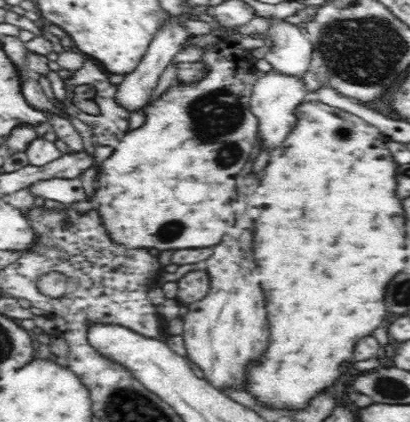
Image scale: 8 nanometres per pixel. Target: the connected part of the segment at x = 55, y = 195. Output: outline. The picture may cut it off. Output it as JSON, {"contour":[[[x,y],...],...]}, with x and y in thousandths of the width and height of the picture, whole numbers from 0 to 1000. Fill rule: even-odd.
{"contour":[[[163,424],[110,427],[76,438],[80,464],[100,462],[120,472],[124,483],[159,486],[212,474],[200,431],[171,431]]]}

